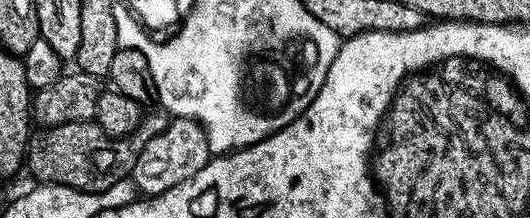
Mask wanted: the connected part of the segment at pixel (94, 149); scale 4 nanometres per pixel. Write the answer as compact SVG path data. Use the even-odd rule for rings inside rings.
M95 120L52 126L44 134L47 134L44 138L36 137L30 143L26 169L31 169L32 176L40 183L68 186L90 194L100 194L105 188L128 177L141 148L153 140L151 134L143 134L140 126L127 138L111 138Z

